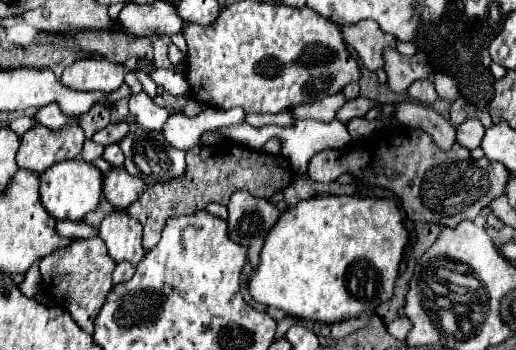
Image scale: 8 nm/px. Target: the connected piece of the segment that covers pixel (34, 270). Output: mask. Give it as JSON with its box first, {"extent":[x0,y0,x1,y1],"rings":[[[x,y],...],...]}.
{"extent":[18,261,40,299],"rings":[[[38,261],[28,269],[26,279],[18,285],[18,289],[22,289],[22,293],[24,293],[28,299],[32,299],[32,297],[38,295],[38,291],[40,291],[40,271],[38,271]]]}

